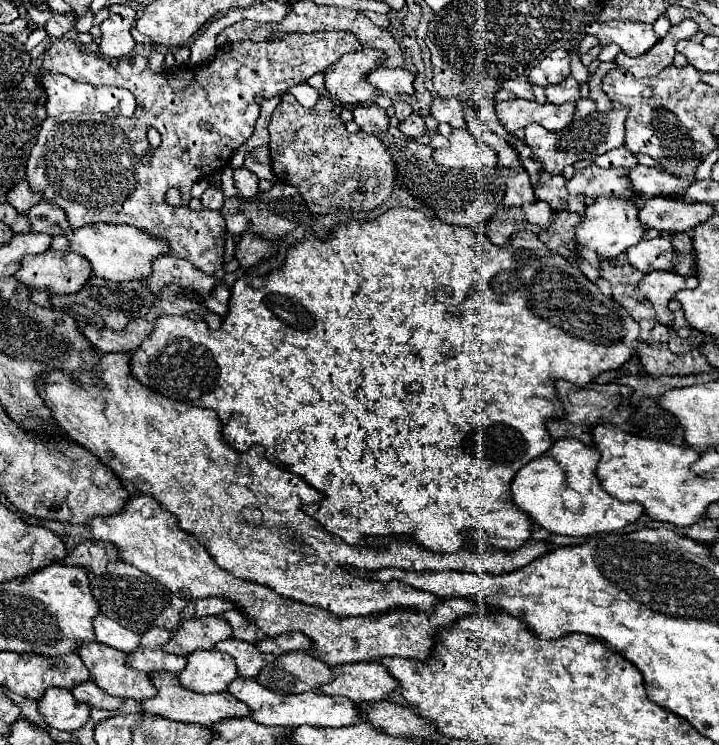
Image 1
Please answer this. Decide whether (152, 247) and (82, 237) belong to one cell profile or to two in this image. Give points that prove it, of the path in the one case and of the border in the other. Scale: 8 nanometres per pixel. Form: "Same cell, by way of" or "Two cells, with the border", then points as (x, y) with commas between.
Same cell, by way of (117, 244)

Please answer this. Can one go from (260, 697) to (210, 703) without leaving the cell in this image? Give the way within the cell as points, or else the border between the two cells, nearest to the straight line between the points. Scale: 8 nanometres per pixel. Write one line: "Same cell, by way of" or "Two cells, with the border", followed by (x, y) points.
Two cells, with the border (227, 691), (248, 706), (251, 710), (249, 716)

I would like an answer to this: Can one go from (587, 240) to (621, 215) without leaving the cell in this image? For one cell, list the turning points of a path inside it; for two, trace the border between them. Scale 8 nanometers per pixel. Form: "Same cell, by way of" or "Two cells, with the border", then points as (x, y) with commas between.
Same cell, by way of (586, 237)

